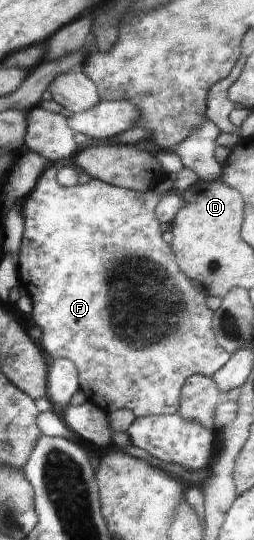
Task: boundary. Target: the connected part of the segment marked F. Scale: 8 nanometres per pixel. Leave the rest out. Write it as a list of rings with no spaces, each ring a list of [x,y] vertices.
[[[49,164],[45,173],[41,175],[37,187],[25,199],[22,207],[25,233],[23,233],[21,251],[18,256],[18,277],[20,282],[23,281],[19,286],[23,285],[23,290],[31,295],[33,319],[43,333],[40,342],[43,343],[43,347],[47,347],[47,353],[51,355],[53,361],[57,357],[63,357],[73,363],[79,363],[79,379],[83,379],[83,393],[87,395],[91,403],[99,403],[103,411],[109,413],[109,411],[125,407],[135,415],[135,418],[177,414],[181,410],[182,387],[186,384],[186,380],[194,374],[211,378],[230,362],[232,355],[213,339],[214,331],[211,331],[211,319],[214,319],[213,311],[205,305],[205,297],[199,295],[193,283],[179,271],[171,247],[161,239],[161,225],[157,221],[157,208],[162,195],[152,190],[137,193],[129,188],[113,187],[99,179],[89,179],[83,185],[65,189],[57,183],[55,173],[57,169]]]

